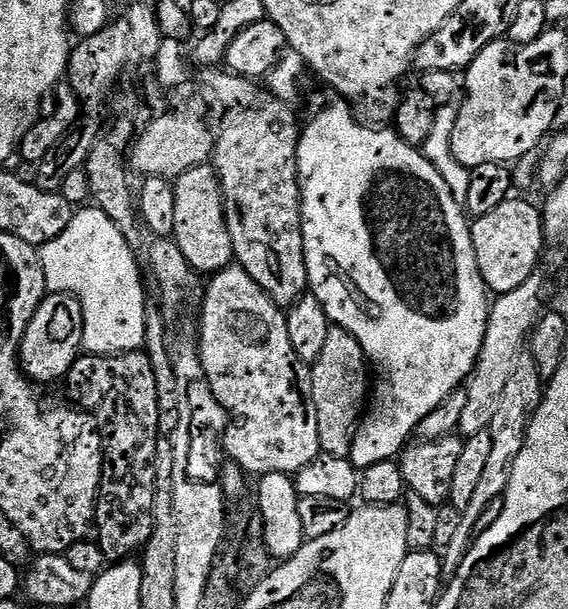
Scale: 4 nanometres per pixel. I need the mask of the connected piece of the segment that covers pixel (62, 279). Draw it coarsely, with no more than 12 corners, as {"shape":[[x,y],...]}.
{"shape":[[97,206],[40,248],[47,289],[82,303],[82,348],[137,352],[146,304]]}

